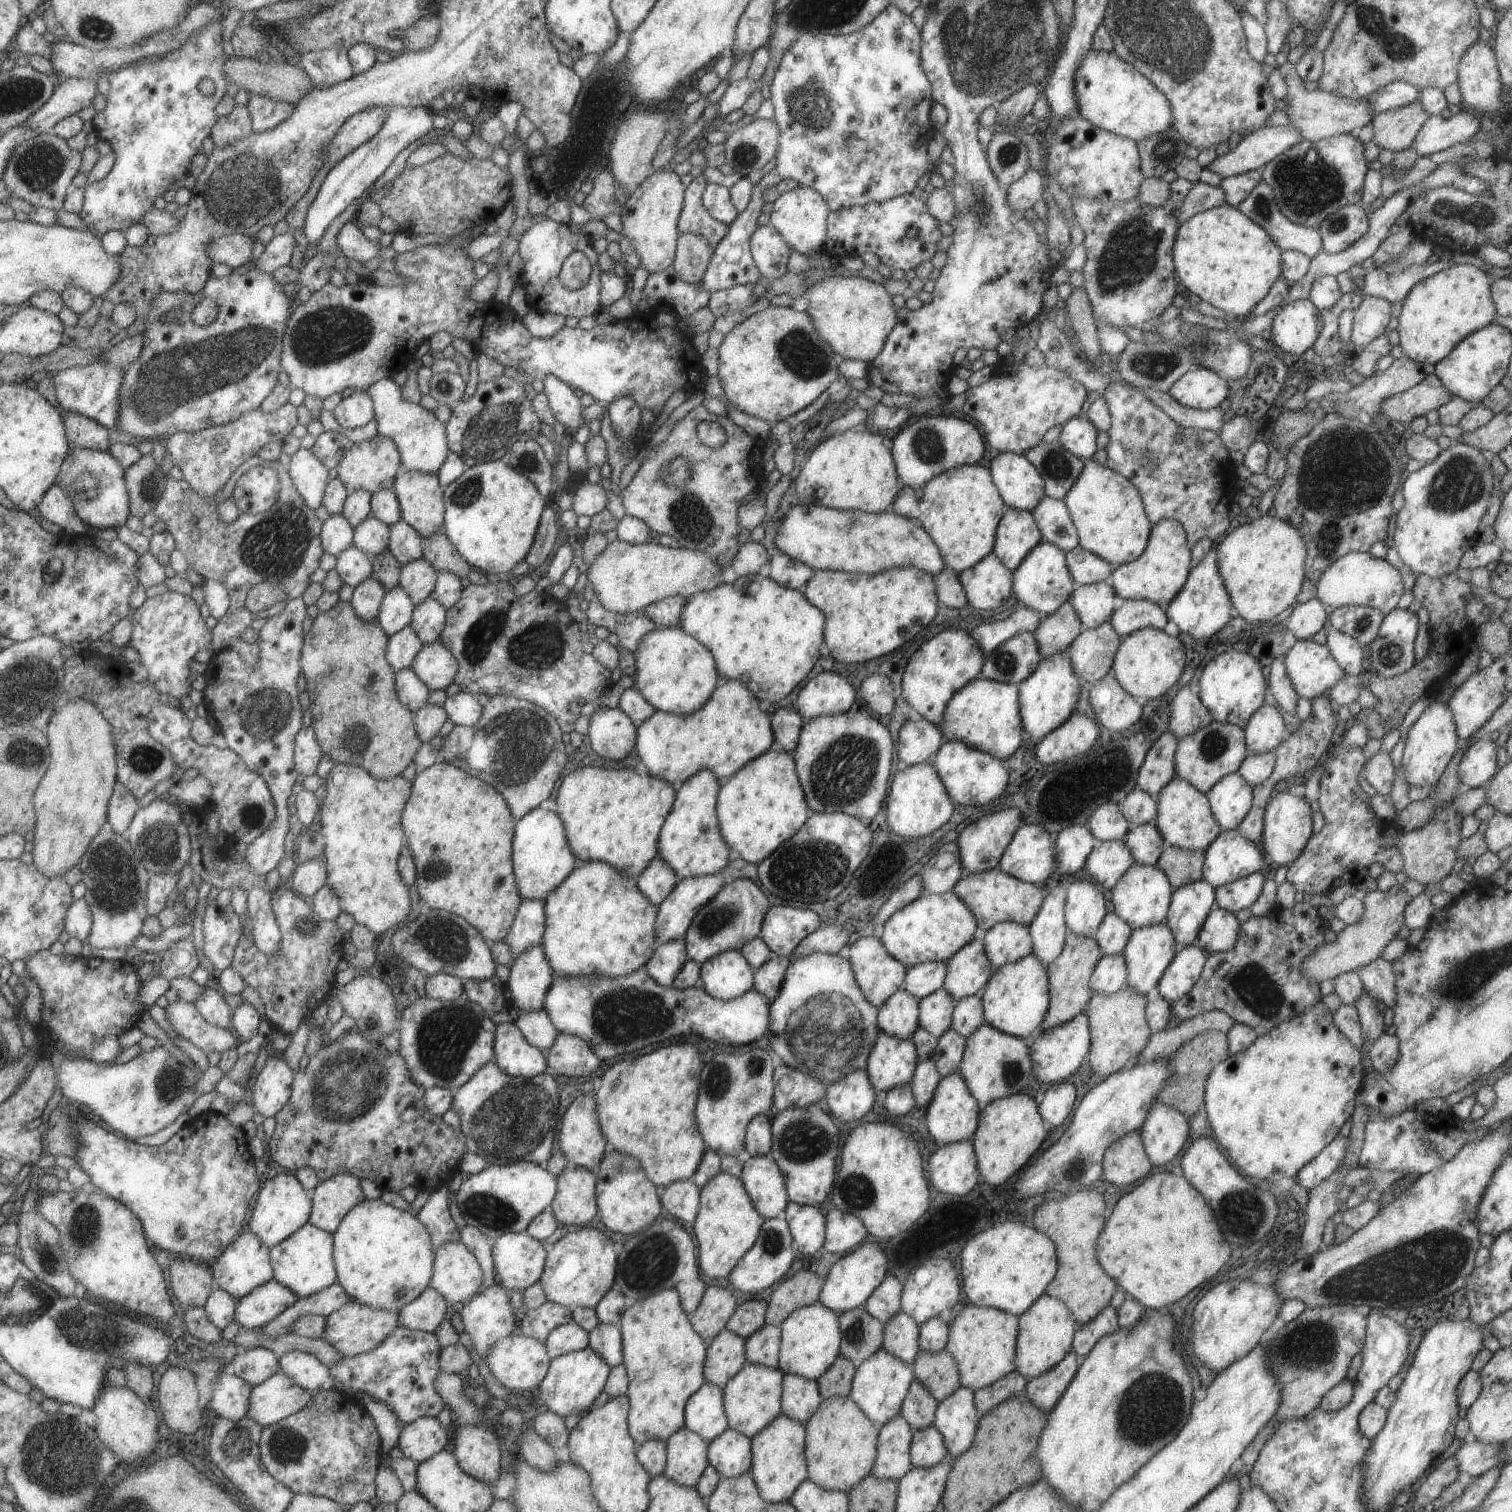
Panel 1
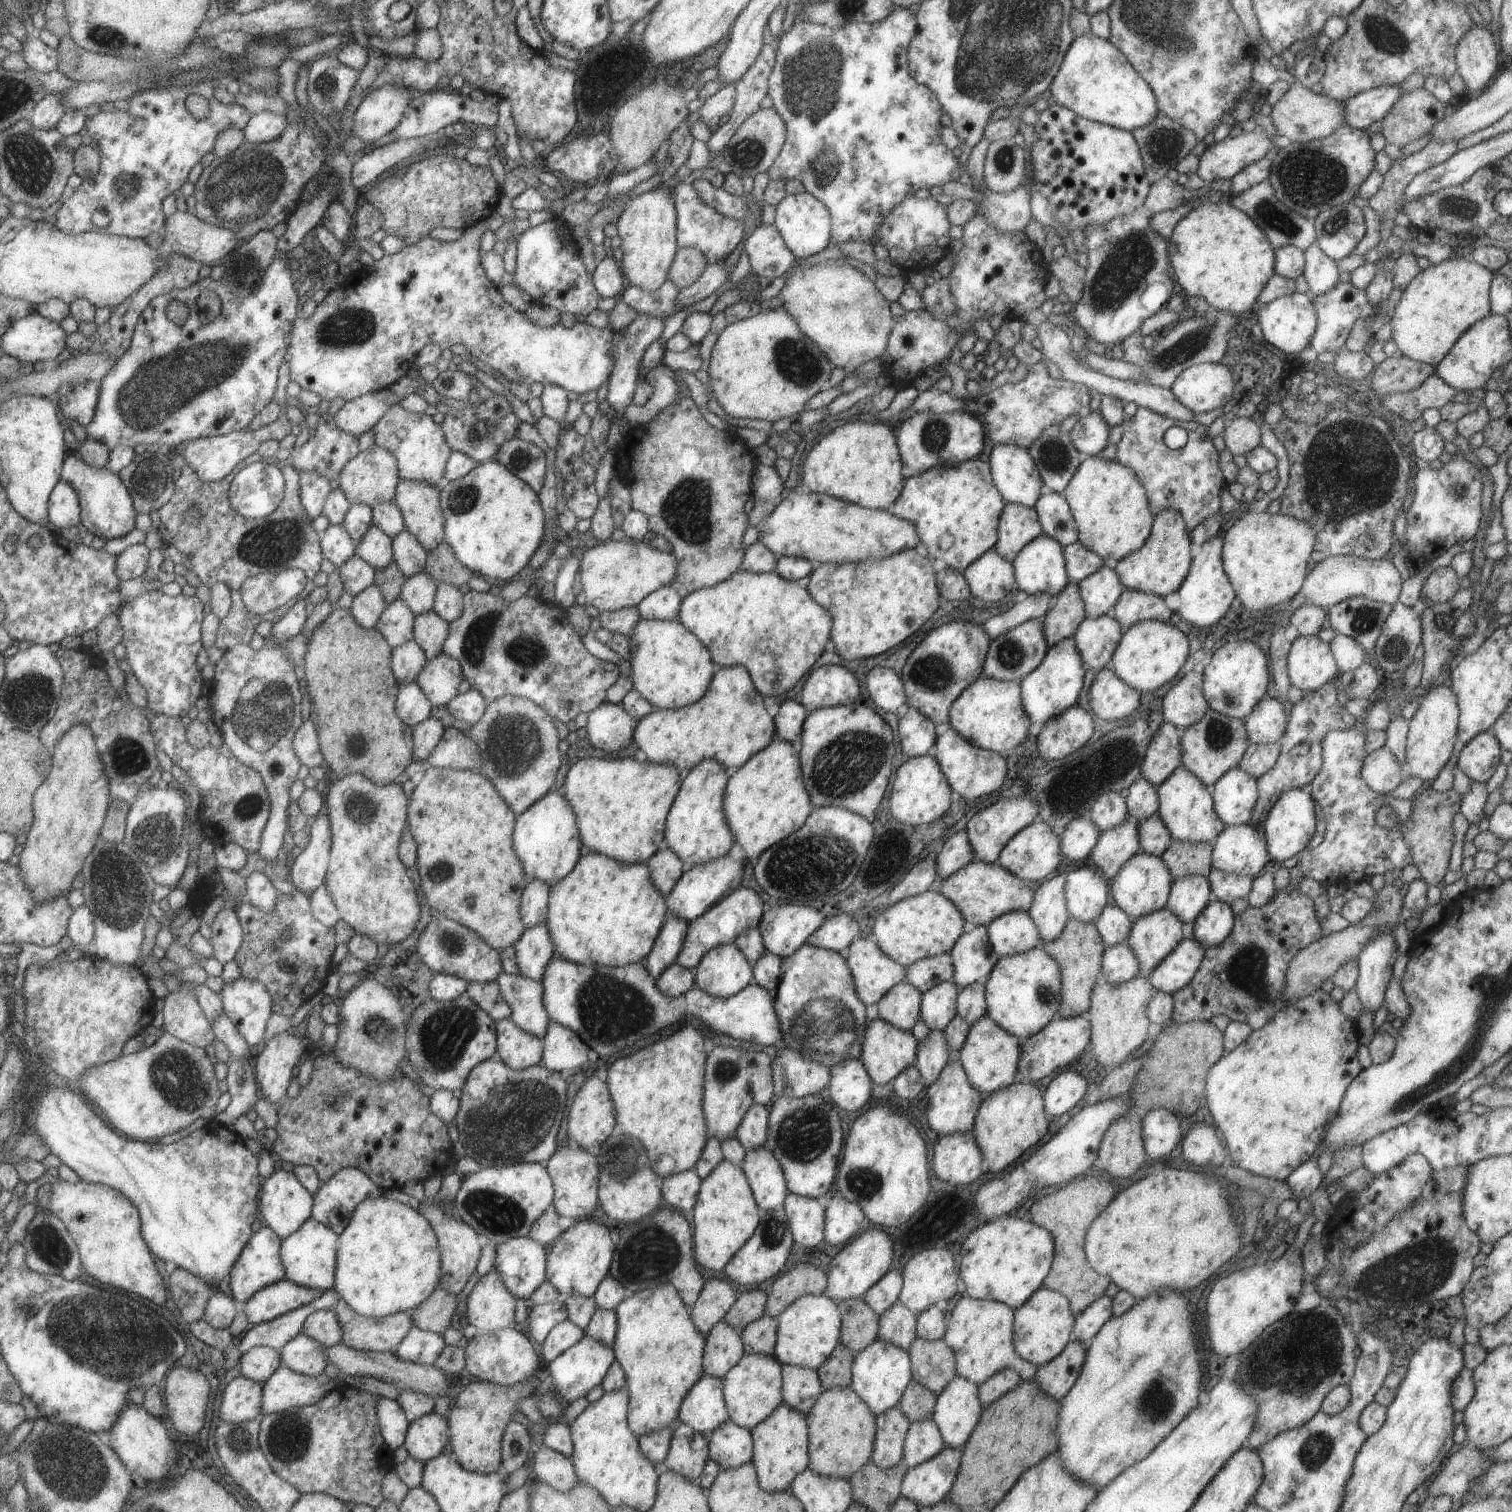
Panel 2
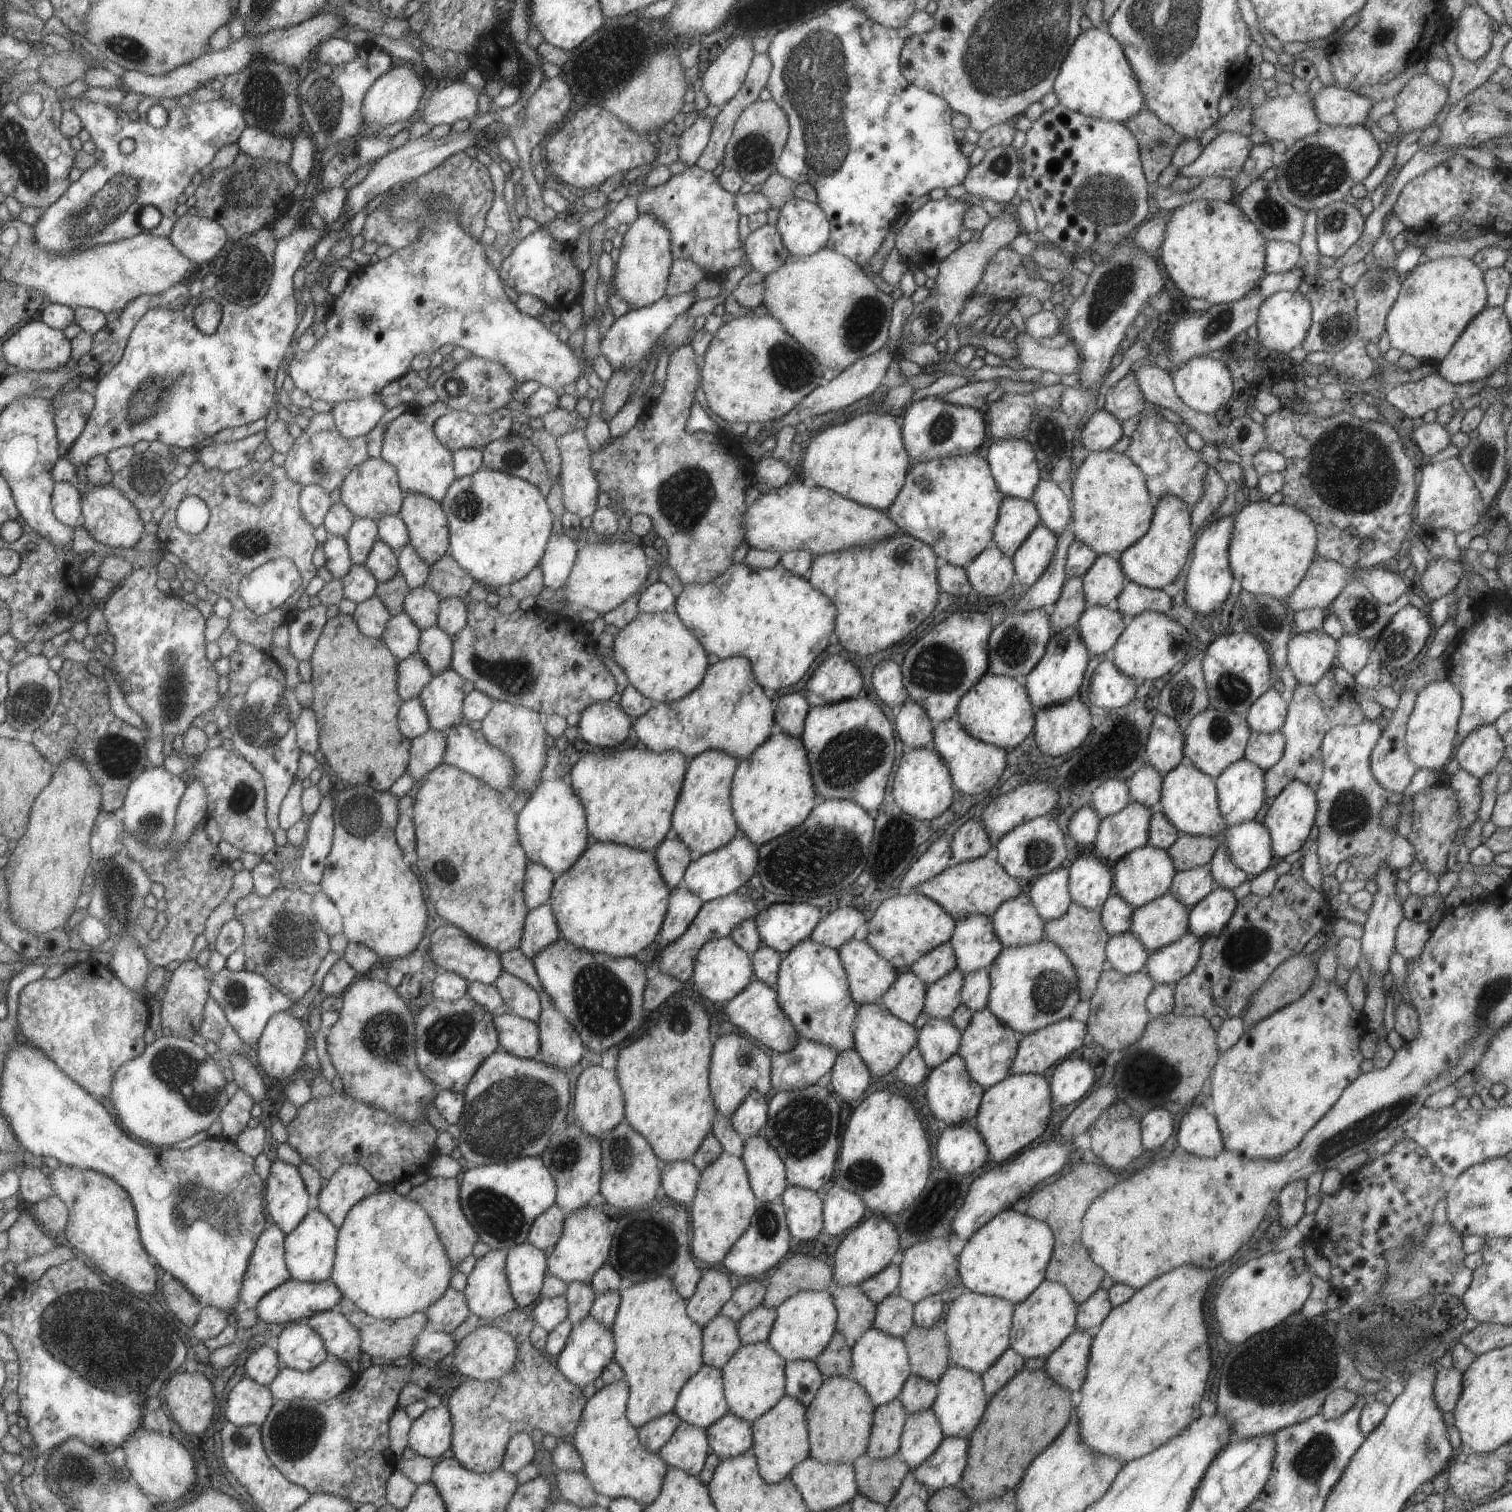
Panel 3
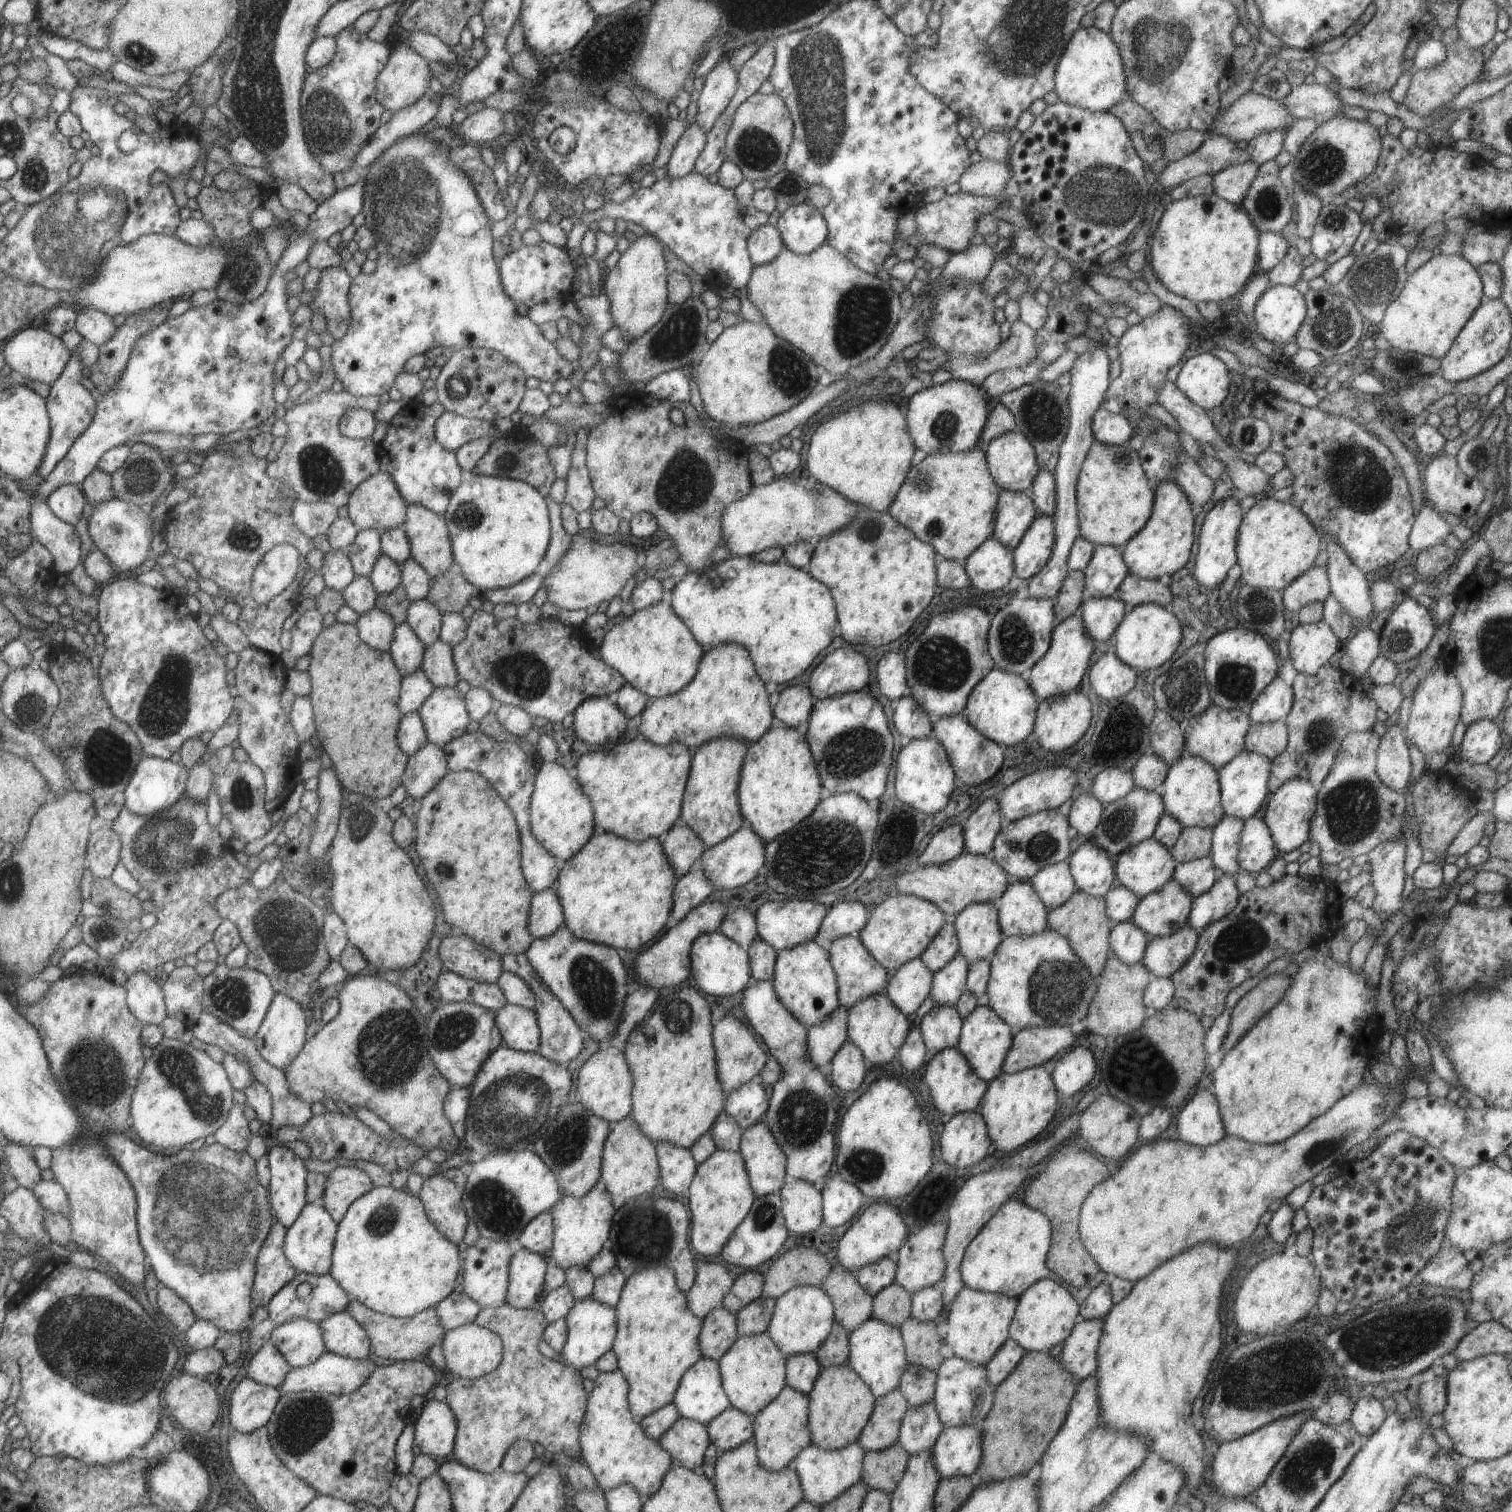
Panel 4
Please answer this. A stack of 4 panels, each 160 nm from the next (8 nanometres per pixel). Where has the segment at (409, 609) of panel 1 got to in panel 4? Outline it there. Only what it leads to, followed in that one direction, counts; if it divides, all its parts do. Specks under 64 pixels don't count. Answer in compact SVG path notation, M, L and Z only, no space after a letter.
M406 622L393 629L387 651L402 678L420 669L424 646Z

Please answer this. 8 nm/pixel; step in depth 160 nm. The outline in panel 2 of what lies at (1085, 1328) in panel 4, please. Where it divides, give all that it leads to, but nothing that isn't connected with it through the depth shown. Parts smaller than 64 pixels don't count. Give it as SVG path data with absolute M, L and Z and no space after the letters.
M1071 1339L1055 1358L1036 1367L1034 1381L1045 1396L1060 1401L1069 1392L1079 1376L1085 1353L1085 1346Z

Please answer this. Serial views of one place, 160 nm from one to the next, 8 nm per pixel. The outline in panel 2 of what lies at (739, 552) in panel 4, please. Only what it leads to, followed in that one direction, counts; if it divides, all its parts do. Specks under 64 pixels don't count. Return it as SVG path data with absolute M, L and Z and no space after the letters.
M791 491L785 498L771 507L767 520L762 525L757 542L766 546L774 555L780 557L804 558L814 564L859 562L868 558L880 559L903 549L920 547L915 527L904 519L892 516L885 509L867 509L852 503L831 498L827 494L807 492L800 494Z

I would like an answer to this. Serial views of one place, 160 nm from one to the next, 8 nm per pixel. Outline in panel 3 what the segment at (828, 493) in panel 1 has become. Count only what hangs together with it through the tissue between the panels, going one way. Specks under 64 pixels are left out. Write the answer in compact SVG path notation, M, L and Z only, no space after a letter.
M865 412L829 426L813 436L805 448L801 478L811 486L823 487L853 502L885 510L903 486L909 458L897 417L889 413Z

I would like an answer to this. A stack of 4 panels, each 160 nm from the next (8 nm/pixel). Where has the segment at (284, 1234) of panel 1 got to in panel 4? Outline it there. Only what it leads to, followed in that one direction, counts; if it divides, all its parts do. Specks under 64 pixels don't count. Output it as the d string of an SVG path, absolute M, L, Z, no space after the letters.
M284 1145L271 1147L267 1158L270 1172L266 1186L268 1203L275 1220L287 1228L307 1203L305 1191L308 1171L303 1160Z

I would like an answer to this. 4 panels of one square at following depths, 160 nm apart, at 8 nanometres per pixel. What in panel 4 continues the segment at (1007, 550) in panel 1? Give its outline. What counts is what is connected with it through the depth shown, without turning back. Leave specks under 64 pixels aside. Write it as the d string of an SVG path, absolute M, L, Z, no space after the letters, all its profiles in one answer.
M1000 489L992 535L1003 546L1013 550L1037 514L1039 512L1029 492Z

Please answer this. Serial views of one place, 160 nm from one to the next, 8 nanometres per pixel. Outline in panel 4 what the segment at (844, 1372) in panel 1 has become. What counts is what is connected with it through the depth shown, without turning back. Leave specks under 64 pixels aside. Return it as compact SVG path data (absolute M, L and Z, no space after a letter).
M833 1321L826 1340L815 1350L821 1368L848 1364L848 1333L837 1321Z

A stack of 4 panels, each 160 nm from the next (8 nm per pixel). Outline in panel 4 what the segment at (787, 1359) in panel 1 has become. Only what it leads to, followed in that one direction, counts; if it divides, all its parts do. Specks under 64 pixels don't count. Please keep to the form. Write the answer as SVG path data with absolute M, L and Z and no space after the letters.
M801 1285L784 1292L775 1300L766 1333L784 1357L813 1353L826 1340L834 1321L829 1295L819 1286Z

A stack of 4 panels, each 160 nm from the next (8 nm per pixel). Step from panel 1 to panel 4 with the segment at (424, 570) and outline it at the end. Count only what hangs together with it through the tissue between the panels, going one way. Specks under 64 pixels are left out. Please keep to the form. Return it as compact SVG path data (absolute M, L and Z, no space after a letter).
M425 599L410 603L406 610L406 623L411 627L422 645L428 647L437 639L442 614Z

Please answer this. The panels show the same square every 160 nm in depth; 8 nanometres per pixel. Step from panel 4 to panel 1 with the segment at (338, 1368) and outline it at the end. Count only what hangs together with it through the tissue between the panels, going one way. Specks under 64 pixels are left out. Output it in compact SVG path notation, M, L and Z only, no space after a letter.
M279 1370L251 1387L246 1416L261 1427L267 1426L303 1408L314 1393L302 1389Z

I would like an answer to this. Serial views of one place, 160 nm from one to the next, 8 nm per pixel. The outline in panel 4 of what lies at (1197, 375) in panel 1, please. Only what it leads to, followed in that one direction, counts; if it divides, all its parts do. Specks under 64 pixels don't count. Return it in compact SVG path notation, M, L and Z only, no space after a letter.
M1201 353L1183 362L1174 383L1194 405L1206 411L1227 396L1229 372L1217 357Z

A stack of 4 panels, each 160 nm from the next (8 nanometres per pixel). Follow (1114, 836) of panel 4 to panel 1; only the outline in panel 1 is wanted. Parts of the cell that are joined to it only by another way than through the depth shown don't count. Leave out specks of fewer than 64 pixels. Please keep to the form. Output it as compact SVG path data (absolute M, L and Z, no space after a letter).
M1124 840L1099 842L1087 855L1085 872L1102 890L1111 890L1121 875L1134 863Z

